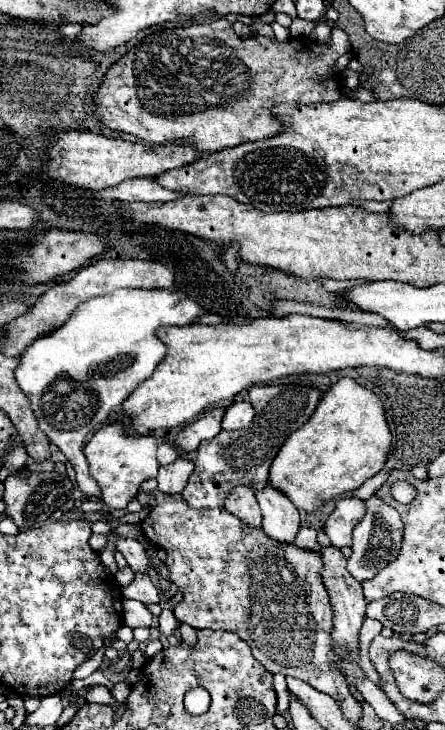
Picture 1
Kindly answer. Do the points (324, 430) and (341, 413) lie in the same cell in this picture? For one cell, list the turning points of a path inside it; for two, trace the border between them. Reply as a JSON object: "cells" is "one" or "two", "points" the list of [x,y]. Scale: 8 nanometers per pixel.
{"cells":"one","points":[[329,418]]}

